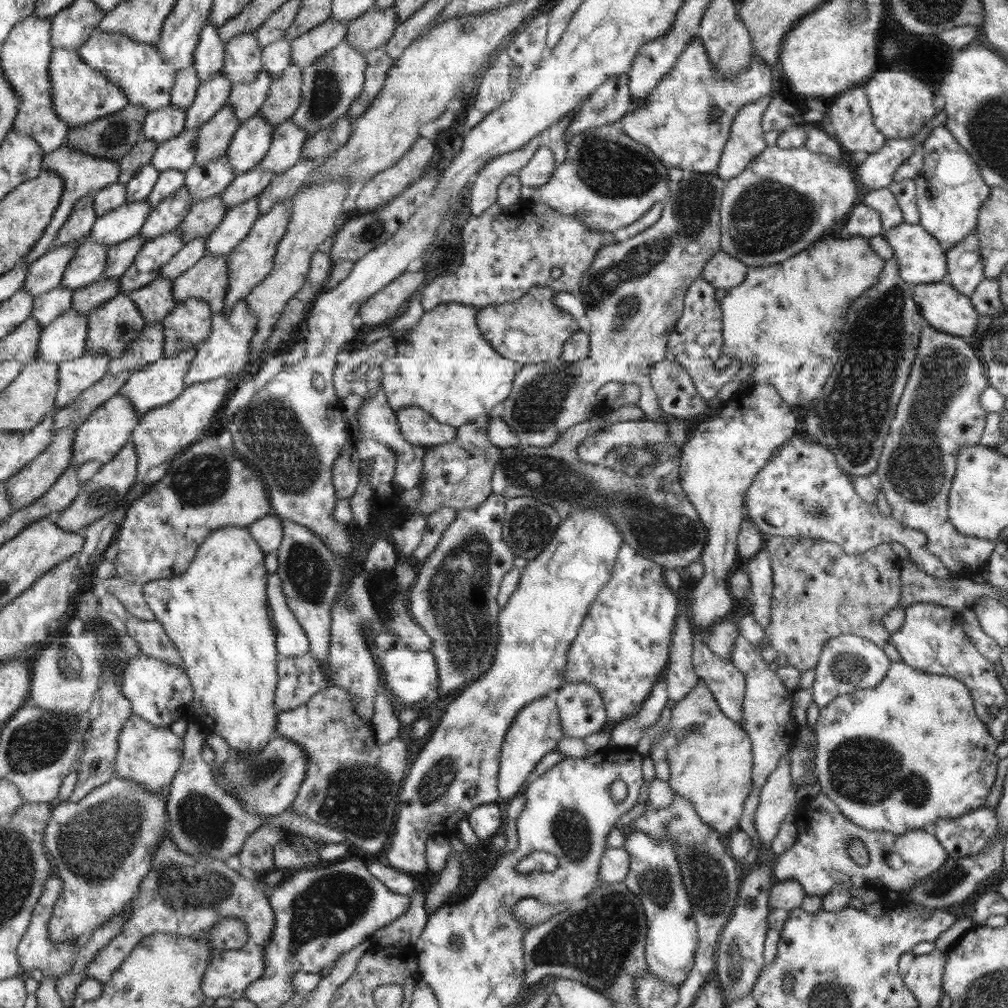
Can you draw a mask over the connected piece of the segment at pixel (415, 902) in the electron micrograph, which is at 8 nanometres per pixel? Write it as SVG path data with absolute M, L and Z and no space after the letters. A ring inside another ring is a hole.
M414 889L414 892L410 894L412 904L410 904L408 912L398 916L399 918L388 926L376 930L370 936L372 946L379 947L380 944L408 944L413 946L416 940L420 938L429 918L426 907L424 907L425 896L426 891Z

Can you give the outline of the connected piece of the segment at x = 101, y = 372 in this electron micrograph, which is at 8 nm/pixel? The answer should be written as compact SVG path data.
M96 351L59 363L56 408L68 406L82 391L104 378L111 359L104 352Z

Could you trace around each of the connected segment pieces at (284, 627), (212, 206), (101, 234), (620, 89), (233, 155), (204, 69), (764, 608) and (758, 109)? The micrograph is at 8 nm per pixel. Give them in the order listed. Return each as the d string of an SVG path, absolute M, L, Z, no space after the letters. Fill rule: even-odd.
M269 573L267 576L266 592L271 608L271 619L277 636L277 652L280 657L291 659L308 654L308 636L287 605L282 582L276 573Z
M221 194L195 202L178 226L185 243L210 235L221 224L226 212L227 207Z
M148 200L130 202L97 217L91 239L99 244L114 246L138 235L144 227L148 214L153 210Z
M622 73L608 77L572 116L572 124L568 124L566 132L566 142L586 129L620 121L630 111L630 102L630 75Z
M262 113L242 122L226 152L235 174L242 174L260 164L270 148L274 130L275 126Z
M207 22L200 32L198 46L194 50L193 64L200 77L200 83L209 81L224 66L226 43L218 35L219 27Z
M764 548L748 558L748 576L751 582L754 605L752 614L756 622L764 629L770 624L773 592L773 570L768 552Z
M771 96L744 105L730 128L730 134L716 171L717 176L728 181L741 174L767 147L762 130L762 118Z

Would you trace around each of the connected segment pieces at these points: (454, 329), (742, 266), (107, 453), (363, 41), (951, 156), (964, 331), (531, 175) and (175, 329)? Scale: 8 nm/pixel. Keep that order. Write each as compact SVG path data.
M444 303L436 306L433 310L421 312L421 319L418 321L418 324L415 324L410 331L406 333L406 337L395 341L396 355L394 357L388 357L381 364L381 383L384 391L386 391L386 395L388 395L388 407L392 407L394 412L400 411L400 409L404 407L420 407L432 415L438 422L458 428L463 424L474 423L488 417L488 414L494 407L500 406L501 402L504 402L504 399L508 398L509 392L512 390L514 376L516 376L516 372L521 368L520 363L512 362L512 360L500 356L500 354L496 352L496 349L492 348L492 346L486 342L486 338L480 334L480 329L476 326L476 312L476 308L457 303Z
M720 249L705 264L701 275L711 282L716 290L731 289L744 280L748 268L746 263L728 255L724 249Z
M116 393L104 404L95 408L86 417L86 420L76 428L70 465L82 465L89 460L97 460L104 464L112 460L112 457L120 452L124 444L131 440L133 430L140 419L141 416L136 414L132 401L126 395Z
M390 5L386 9L374 6L366 13L352 19L344 39L348 39L362 53L386 44L398 26L396 7Z
M946 127L932 128L920 151L923 154L923 168L915 179L919 224L948 249L976 229L978 214L989 200L991 188L985 184L980 168L971 160L968 151L960 146Z
M945 280L916 284L912 292L927 324L959 337L976 336L978 311L971 304L971 298L961 294L952 284Z
M541 145L532 155L529 164L526 164L526 167L522 168L516 176L524 186L546 185L555 172L555 164L556 159L551 148Z
M190 297L180 302L164 318L164 357L196 347L210 335L213 313L204 300Z

